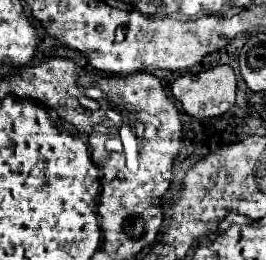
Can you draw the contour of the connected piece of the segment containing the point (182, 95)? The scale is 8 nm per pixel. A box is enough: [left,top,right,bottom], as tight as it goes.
[171,65,237,117]

